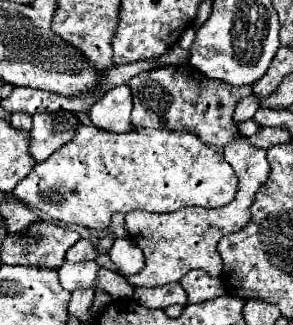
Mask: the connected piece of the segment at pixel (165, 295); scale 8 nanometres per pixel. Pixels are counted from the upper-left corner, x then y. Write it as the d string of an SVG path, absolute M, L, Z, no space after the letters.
M164 284L158 288L136 288L134 298L146 308L168 308L172 304L186 306L186 294L180 284Z

